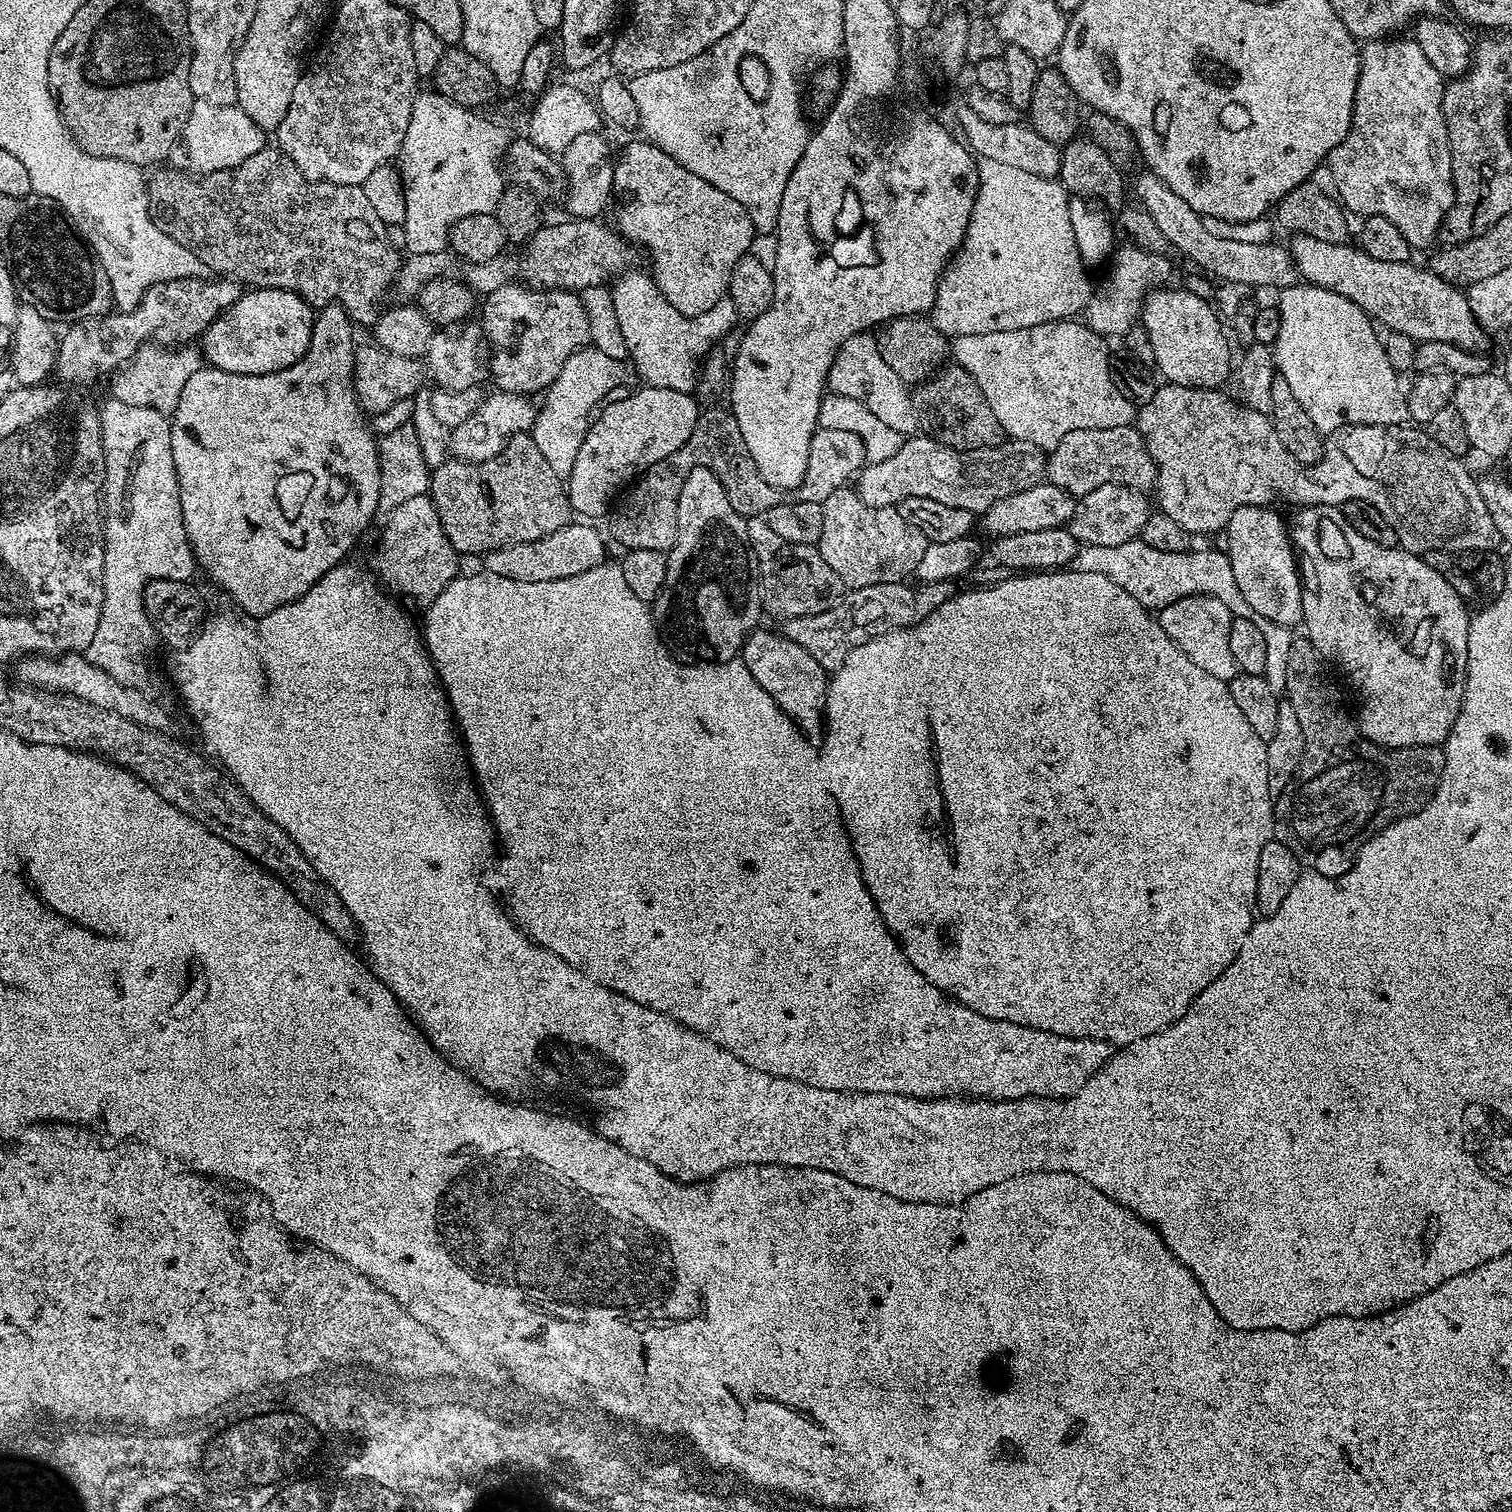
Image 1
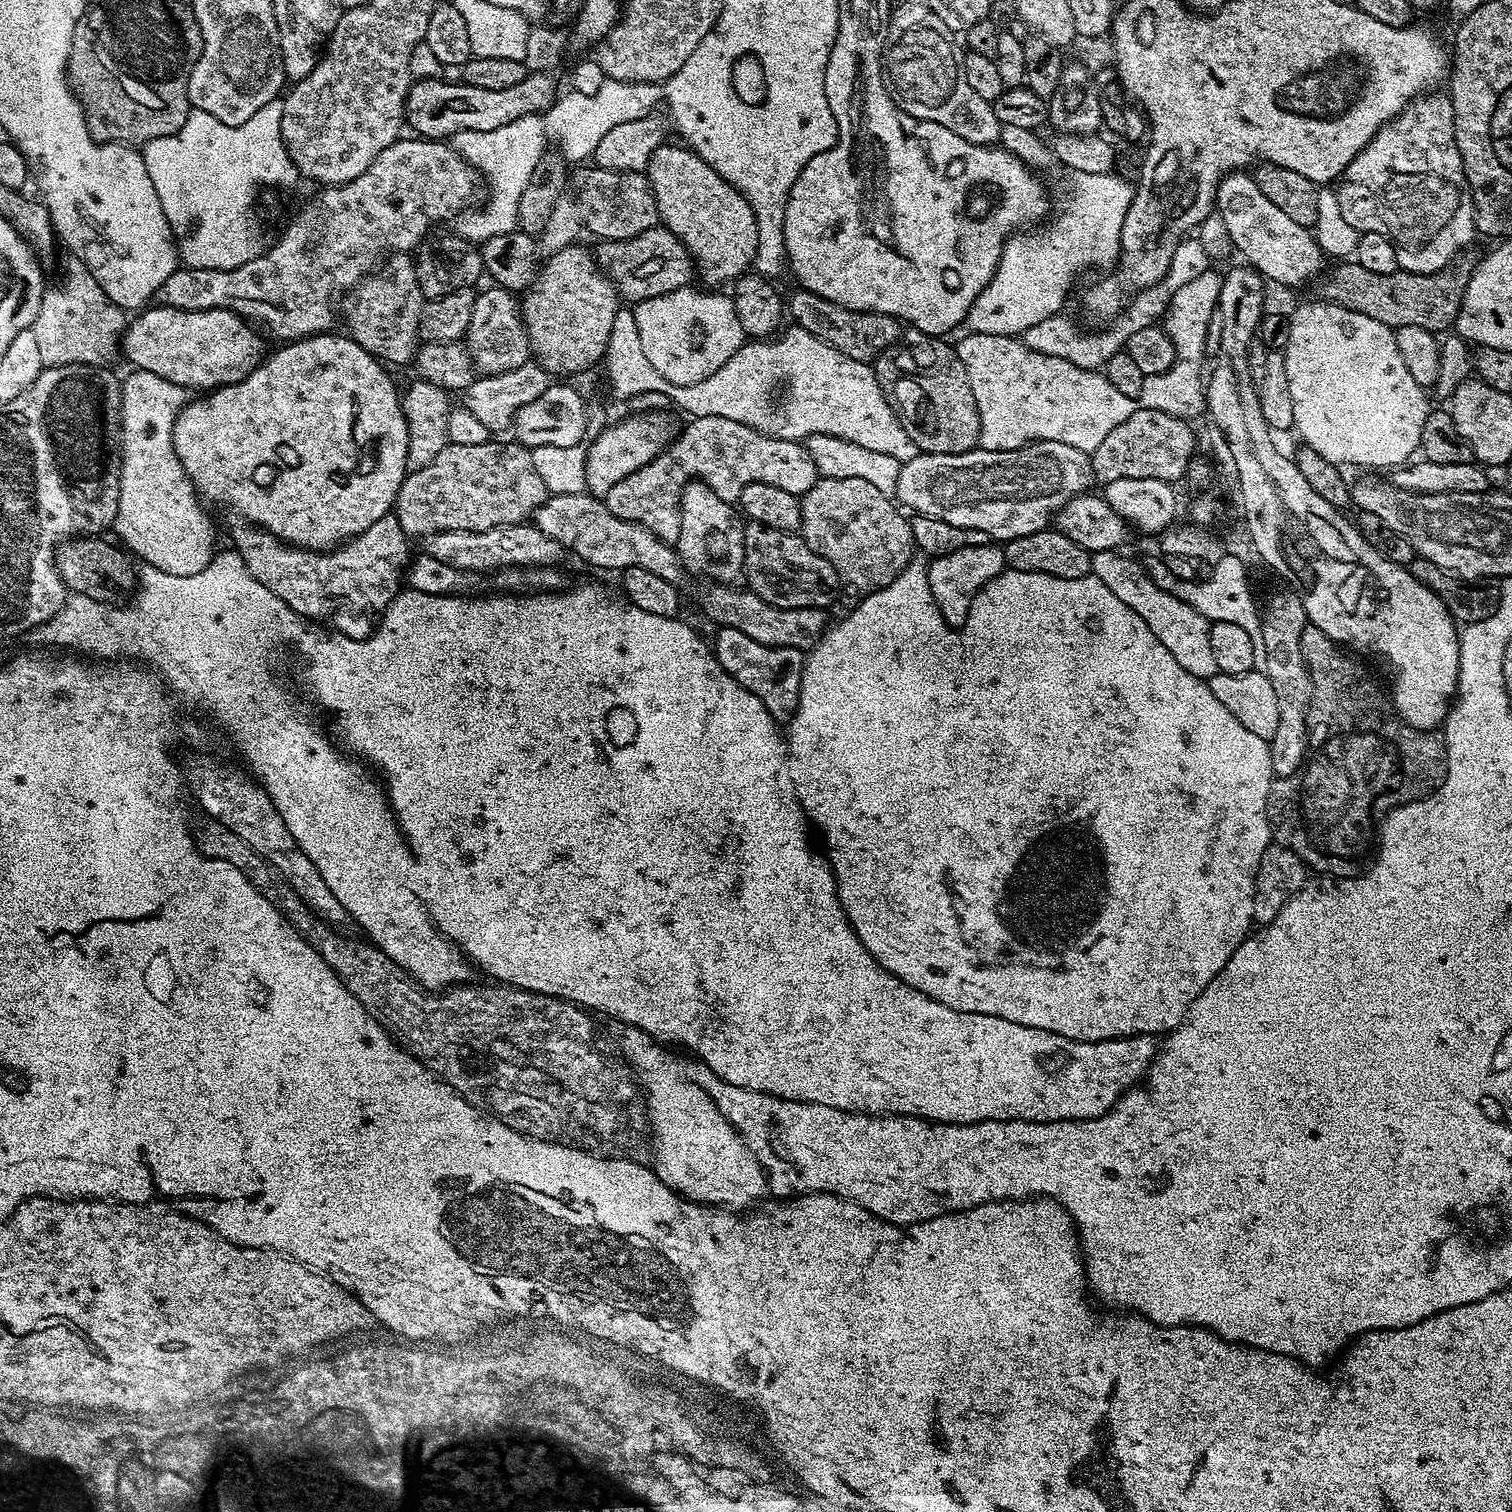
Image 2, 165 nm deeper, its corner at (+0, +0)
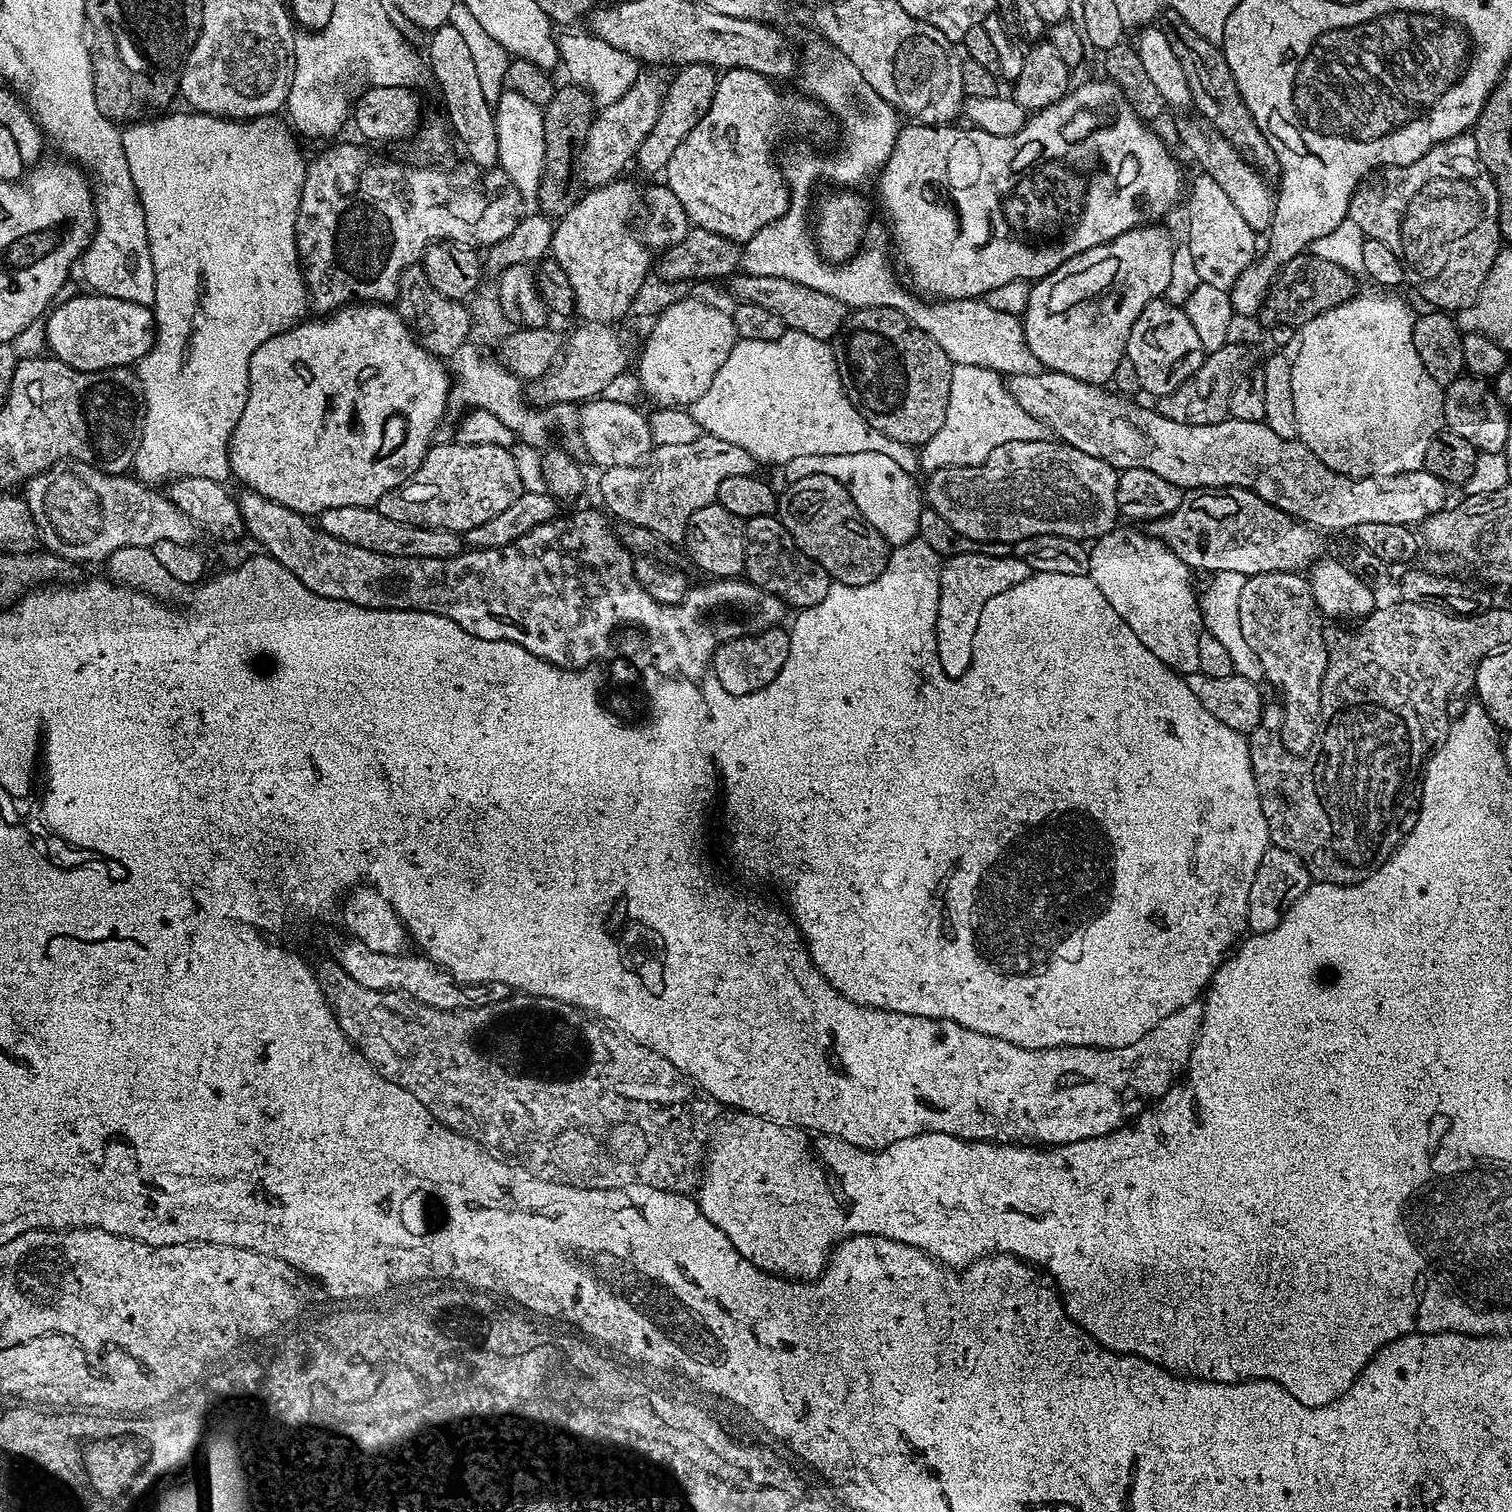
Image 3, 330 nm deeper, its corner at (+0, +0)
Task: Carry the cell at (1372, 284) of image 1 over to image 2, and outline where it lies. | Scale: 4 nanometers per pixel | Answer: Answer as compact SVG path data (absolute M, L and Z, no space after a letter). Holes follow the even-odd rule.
M1247 171L1229 172L1221 180L1216 191L1214 205L1215 215L1225 223L1226 232L1231 240L1231 247L1245 256L1264 280L1282 282L1292 289L1299 289L1299 284L1307 280L1315 281L1325 271L1324 252L1313 233L1307 228L1298 226L1279 206L1274 206L1262 190L1252 181Z

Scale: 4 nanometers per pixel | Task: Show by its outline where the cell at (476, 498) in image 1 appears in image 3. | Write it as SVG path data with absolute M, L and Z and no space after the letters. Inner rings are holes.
M455 442L433 443L429 447L422 466L406 482L402 482L394 490L382 494L380 501L374 505L377 512L386 514L399 524L409 524L419 528L441 528L447 532L466 534L482 522L490 522L497 514L502 514L506 506L524 493L522 478L518 478L518 466L514 466L512 448L502 446L466 446Z

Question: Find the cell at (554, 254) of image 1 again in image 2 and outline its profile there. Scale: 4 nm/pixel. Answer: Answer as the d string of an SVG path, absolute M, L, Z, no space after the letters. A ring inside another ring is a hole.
M657 226L650 230L642 230L642 234L634 238L601 240L595 246L597 247L594 248L596 264L616 285L616 295L621 301L638 305L643 300L653 300L662 294L670 294L679 288L689 287L693 283L692 255L669 228Z

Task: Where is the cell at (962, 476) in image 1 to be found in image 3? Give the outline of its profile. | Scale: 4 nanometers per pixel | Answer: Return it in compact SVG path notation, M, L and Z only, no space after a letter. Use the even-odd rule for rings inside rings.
M1052 438L1038 442L1006 442L1006 446L998 446L998 450L978 466L943 468L931 473L927 479L927 507L942 514L958 534L983 544L1014 546L1020 540L1042 534L1094 542L1117 527L1121 519L1117 469L1102 462L1102 458L1090 458L1090 454L1082 454L1082 450Z

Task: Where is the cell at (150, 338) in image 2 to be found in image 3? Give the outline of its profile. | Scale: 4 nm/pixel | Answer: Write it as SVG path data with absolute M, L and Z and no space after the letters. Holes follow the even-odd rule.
M87 295L61 299L47 313L42 324L47 351L66 366L83 372L101 372L107 368L135 365L152 349L154 325L151 307L126 302L122 298Z

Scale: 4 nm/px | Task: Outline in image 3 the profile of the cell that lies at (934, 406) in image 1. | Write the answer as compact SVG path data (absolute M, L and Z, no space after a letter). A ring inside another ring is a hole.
M857 307L840 327L840 333L834 337L834 351L844 390L849 394L854 393L854 403L866 422L870 422L874 430L894 438L894 442L922 446L927 440L934 438L934 434L942 430L942 422L946 422L954 360L946 354L946 350L942 350L942 346L938 346L931 331L923 332L904 315L899 308Z

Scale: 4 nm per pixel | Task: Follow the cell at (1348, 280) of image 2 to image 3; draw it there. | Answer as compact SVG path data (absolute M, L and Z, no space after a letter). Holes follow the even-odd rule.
M1312 255L1296 256L1271 277L1269 292L1258 313L1259 319L1264 319L1268 326L1305 324L1310 318L1334 310L1334 306L1342 306L1342 302L1357 295L1356 280L1342 265L1324 256Z

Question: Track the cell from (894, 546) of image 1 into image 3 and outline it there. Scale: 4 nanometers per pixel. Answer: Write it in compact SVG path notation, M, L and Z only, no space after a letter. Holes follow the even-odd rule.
M810 474L798 482L788 484L785 489L785 492L781 491L778 496L780 524L786 526L798 550L802 550L806 558L818 562L818 566L822 566L822 570L826 570L826 574L831 576L835 583L862 586L866 582L876 580L884 572L884 567L888 565L890 546L880 537L878 530L874 530L865 522L858 506L850 498L846 488L842 486L842 482L834 478L826 478L826 474Z

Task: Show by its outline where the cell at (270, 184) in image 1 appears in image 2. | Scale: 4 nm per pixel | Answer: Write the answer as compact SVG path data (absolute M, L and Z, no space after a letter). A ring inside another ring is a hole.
M397 252L387 257L379 272L380 276L373 275L360 281L354 292L356 301L352 308L345 312L343 309L343 319L344 316L348 319L347 331L358 342L358 346L362 346L362 350L385 365L411 365L422 343L420 322L424 318L426 307L426 297L419 288L416 277L415 259L407 252Z

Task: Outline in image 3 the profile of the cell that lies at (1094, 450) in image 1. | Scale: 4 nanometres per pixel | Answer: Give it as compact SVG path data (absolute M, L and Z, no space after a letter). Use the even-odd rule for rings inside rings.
M1229 342L1218 350L1207 353L1204 364L1178 390L1159 397L1158 411L1166 418L1183 424L1206 426L1229 419L1228 404L1231 402L1232 389L1245 374L1253 371L1252 352L1244 344Z

